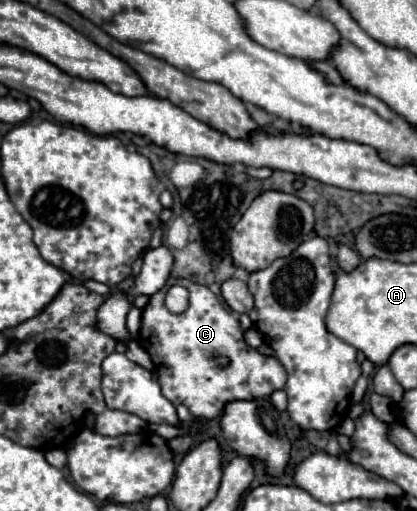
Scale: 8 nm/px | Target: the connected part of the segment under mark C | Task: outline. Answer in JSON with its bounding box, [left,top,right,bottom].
[138,278,286,420]

